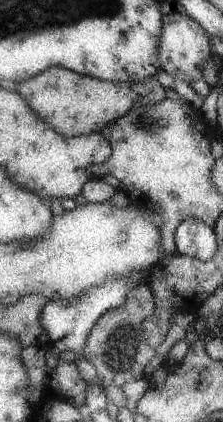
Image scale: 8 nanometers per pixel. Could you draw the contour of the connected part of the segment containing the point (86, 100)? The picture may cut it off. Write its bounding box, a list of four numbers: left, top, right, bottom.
[17,66,166,137]

